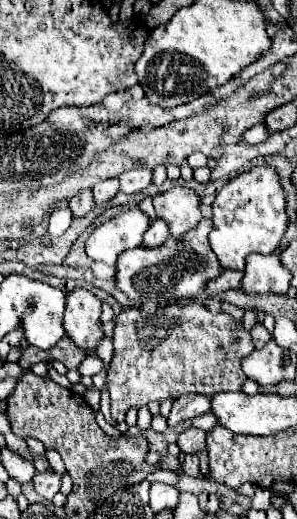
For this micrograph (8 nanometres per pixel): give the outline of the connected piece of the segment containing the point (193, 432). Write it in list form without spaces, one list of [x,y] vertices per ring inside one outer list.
[[[189,428],[185,430],[179,438],[177,438],[177,446],[183,450],[183,452],[201,452],[205,448],[205,432],[203,430],[197,430],[197,428]]]

